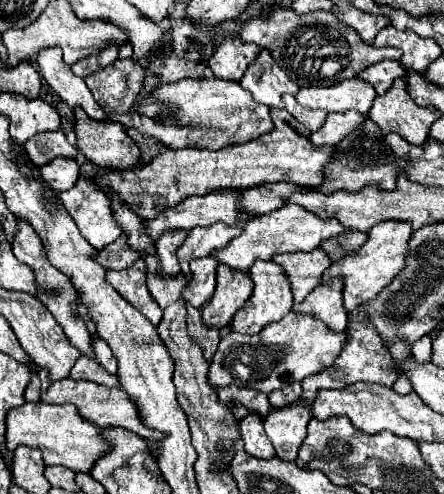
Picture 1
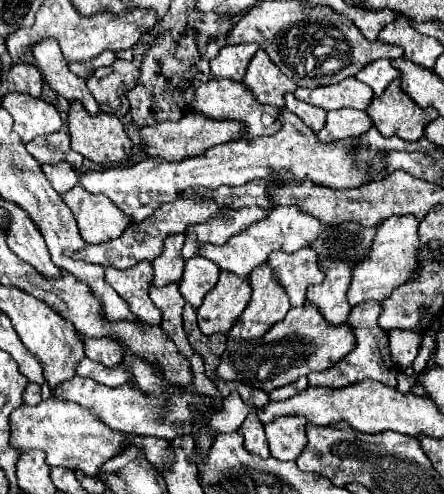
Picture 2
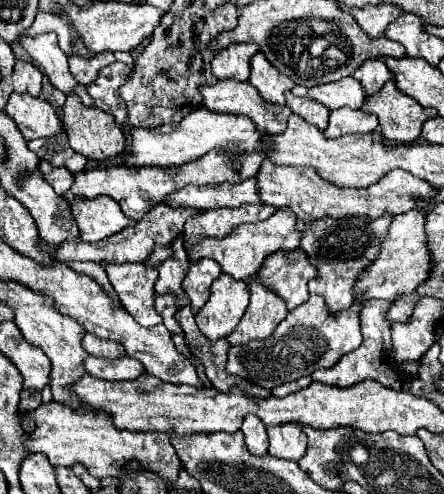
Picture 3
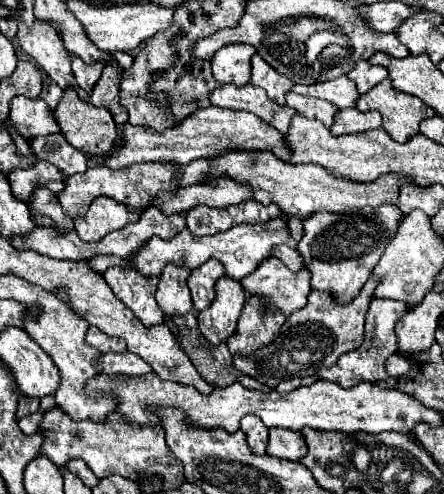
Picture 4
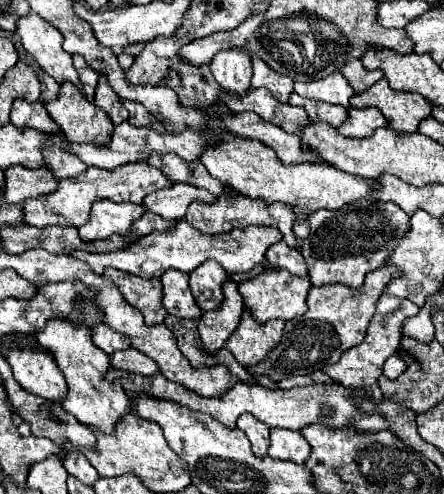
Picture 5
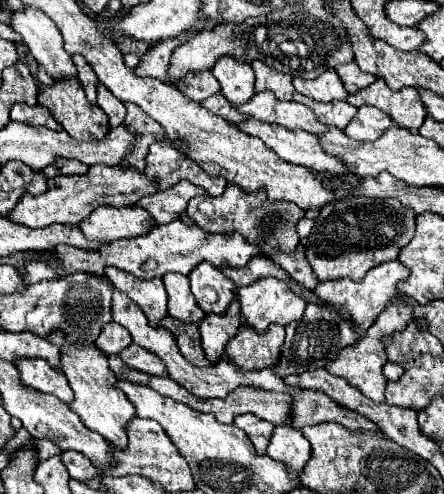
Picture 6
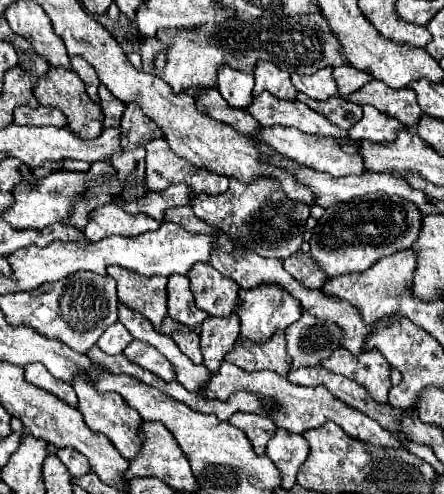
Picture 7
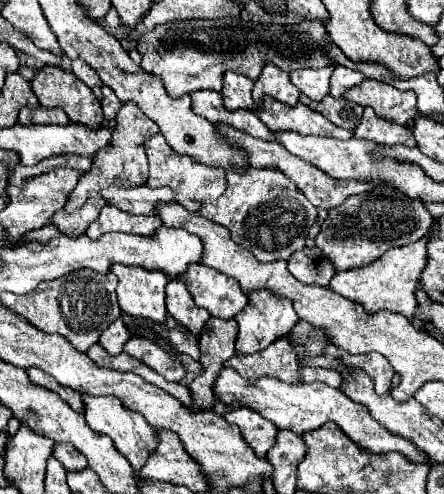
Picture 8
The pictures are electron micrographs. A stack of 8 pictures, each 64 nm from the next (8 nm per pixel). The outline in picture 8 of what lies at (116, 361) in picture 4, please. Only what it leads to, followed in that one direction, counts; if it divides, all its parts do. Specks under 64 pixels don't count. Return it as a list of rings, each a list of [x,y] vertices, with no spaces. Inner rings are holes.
[[[130,338],[124,344],[124,352],[128,352],[130,356],[134,356],[136,360],[148,364],[150,368],[154,368],[160,376],[164,376],[170,382],[182,382],[184,380],[184,364],[172,356],[170,352],[166,352],[162,346],[158,346],[156,342],[148,340],[148,338]]]

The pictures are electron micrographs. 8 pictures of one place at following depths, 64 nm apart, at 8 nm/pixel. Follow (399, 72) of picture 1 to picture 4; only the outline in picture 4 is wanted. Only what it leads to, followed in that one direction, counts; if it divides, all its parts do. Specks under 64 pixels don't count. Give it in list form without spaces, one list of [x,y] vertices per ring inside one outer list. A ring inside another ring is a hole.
[[[360,60],[346,76],[356,82],[360,94],[366,94],[370,88],[374,88],[374,84],[380,84],[384,78],[388,78],[388,70],[380,66],[370,66],[366,64],[366,60]]]

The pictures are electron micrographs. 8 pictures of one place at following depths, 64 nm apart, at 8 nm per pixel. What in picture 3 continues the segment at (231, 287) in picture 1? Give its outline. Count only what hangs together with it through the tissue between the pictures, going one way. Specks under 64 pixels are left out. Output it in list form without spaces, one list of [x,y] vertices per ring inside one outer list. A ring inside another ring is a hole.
[[[220,274],[220,278],[212,284],[212,296],[208,304],[196,314],[198,328],[210,342],[226,338],[240,322],[244,310],[248,308],[248,300],[250,292],[246,282],[234,280],[228,274]]]

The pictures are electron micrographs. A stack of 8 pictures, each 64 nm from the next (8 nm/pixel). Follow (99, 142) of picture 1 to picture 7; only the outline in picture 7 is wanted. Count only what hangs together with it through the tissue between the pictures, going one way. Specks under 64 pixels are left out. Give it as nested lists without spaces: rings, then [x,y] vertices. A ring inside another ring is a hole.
[[[50,68],[44,76],[38,78],[38,82],[34,84],[34,96],[36,100],[42,104],[42,106],[54,106],[58,110],[62,110],[68,118],[68,128],[72,128],[74,132],[80,132],[80,136],[88,136],[88,140],[92,140],[94,136],[98,136],[102,132],[102,120],[104,120],[104,114],[102,114],[102,108],[100,104],[92,102],[90,96],[86,94],[86,86],[84,82],[72,72],[72,70],[66,70],[66,68]]]

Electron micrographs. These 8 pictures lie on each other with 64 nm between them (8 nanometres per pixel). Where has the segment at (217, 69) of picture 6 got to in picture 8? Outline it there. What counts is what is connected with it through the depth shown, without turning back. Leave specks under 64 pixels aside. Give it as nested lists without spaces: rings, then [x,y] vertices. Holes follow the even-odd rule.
[[[228,72],[224,76],[224,90],[222,90],[224,108],[228,108],[230,112],[256,108],[252,100],[252,86],[254,80],[248,80],[246,76],[240,76],[236,72]]]

